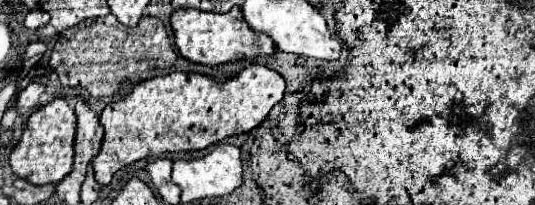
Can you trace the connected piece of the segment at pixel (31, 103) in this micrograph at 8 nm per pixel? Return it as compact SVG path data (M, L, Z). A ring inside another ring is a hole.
M29 85L27 89L23 89L21 95L19 95L19 99L17 99L17 113L23 115L31 107L35 107L39 103L39 97L41 97L43 91L45 91L43 85Z

